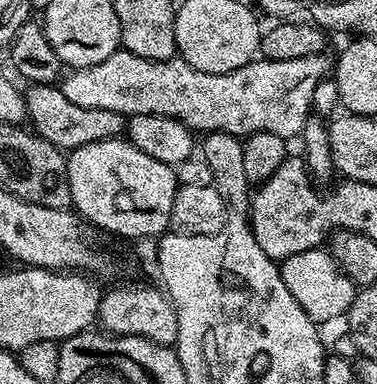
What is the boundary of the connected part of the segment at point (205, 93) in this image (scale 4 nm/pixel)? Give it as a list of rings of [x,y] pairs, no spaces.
[[[119,48],[114,55],[110,55],[110,59],[102,59],[102,63],[94,63],[94,67],[82,67],[74,69],[63,74],[62,80],[58,87],[62,91],[62,95],[66,95],[66,99],[70,99],[70,103],[78,103],[78,107],[102,107],[102,111],[118,111],[123,113],[125,118],[134,115],[166,115],[170,119],[178,119],[182,124],[188,126],[189,129],[197,134],[205,133],[229,133],[238,138],[246,138],[251,133],[269,133],[270,135],[278,135],[285,139],[299,138],[304,132],[304,125],[307,123],[312,113],[312,96],[314,95],[314,87],[318,87],[318,83],[326,80],[330,73],[330,61],[327,61],[324,53],[318,55],[306,55],[302,59],[282,59],[281,61],[270,61],[267,59],[255,59],[245,66],[238,67],[226,74],[207,74],[204,71],[198,71],[186,62],[179,55],[172,57],[168,61],[151,61],[150,59],[142,59],[138,55],[134,55],[126,48]]]

